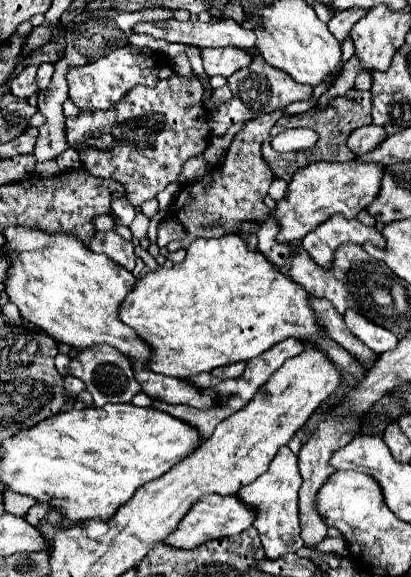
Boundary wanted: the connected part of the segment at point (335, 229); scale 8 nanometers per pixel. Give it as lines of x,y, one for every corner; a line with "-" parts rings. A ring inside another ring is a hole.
332,216
324,224
320,224
320,228
312,230
302,240
302,246
316,264
320,264
324,268
330,268
334,250
340,244
348,244
348,242
358,244
358,246
364,244
364,242
384,246
384,236
376,228
364,226
356,218
346,220
344,216

